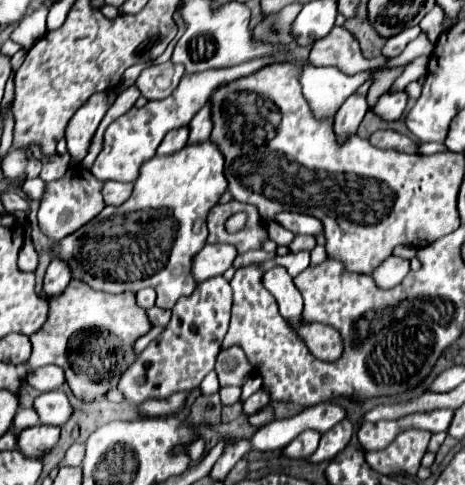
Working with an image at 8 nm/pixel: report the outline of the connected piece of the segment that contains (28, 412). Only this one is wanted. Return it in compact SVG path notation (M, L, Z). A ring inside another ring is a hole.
M19 408L17 414L15 414L15 420L13 420L13 428L17 432L25 430L25 428L31 428L31 426L37 426L39 424L39 416L33 408Z

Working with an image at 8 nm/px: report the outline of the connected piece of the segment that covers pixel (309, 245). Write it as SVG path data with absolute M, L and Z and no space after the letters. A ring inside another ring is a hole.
M295 236L295 240L291 242L289 248L291 248L291 252L301 252L301 250L311 252L315 246L317 246L315 238L311 238L311 236Z

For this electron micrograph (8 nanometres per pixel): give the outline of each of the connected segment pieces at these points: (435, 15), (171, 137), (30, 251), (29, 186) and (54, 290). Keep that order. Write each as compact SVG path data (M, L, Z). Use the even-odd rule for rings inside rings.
M435 6L435 8L421 20L419 26L421 26L421 28L429 34L429 38L435 42L435 40L439 38L439 34L443 32L443 24L441 24L441 22L443 22L443 12L441 12L441 8Z
M179 128L179 130L167 132L167 136L163 138L163 142L157 148L157 154L167 156L167 154L179 152L187 144L187 136L189 136L189 128Z
M27 240L19 252L19 268L25 272L35 272L35 268L37 268L37 252L35 252L31 240ZM25 264L33 264L33 268L25 268Z
M31 178L31 180L25 180L21 190L25 192L25 196L29 200L39 200L43 196L43 190L45 190L45 182L41 178Z
M53 260L45 272L45 280L43 280L43 292L45 296L59 296L67 284L71 282L71 272L65 266L65 262L61 260Z

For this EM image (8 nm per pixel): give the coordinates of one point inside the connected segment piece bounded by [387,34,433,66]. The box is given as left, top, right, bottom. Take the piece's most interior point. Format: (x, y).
(422, 46)

